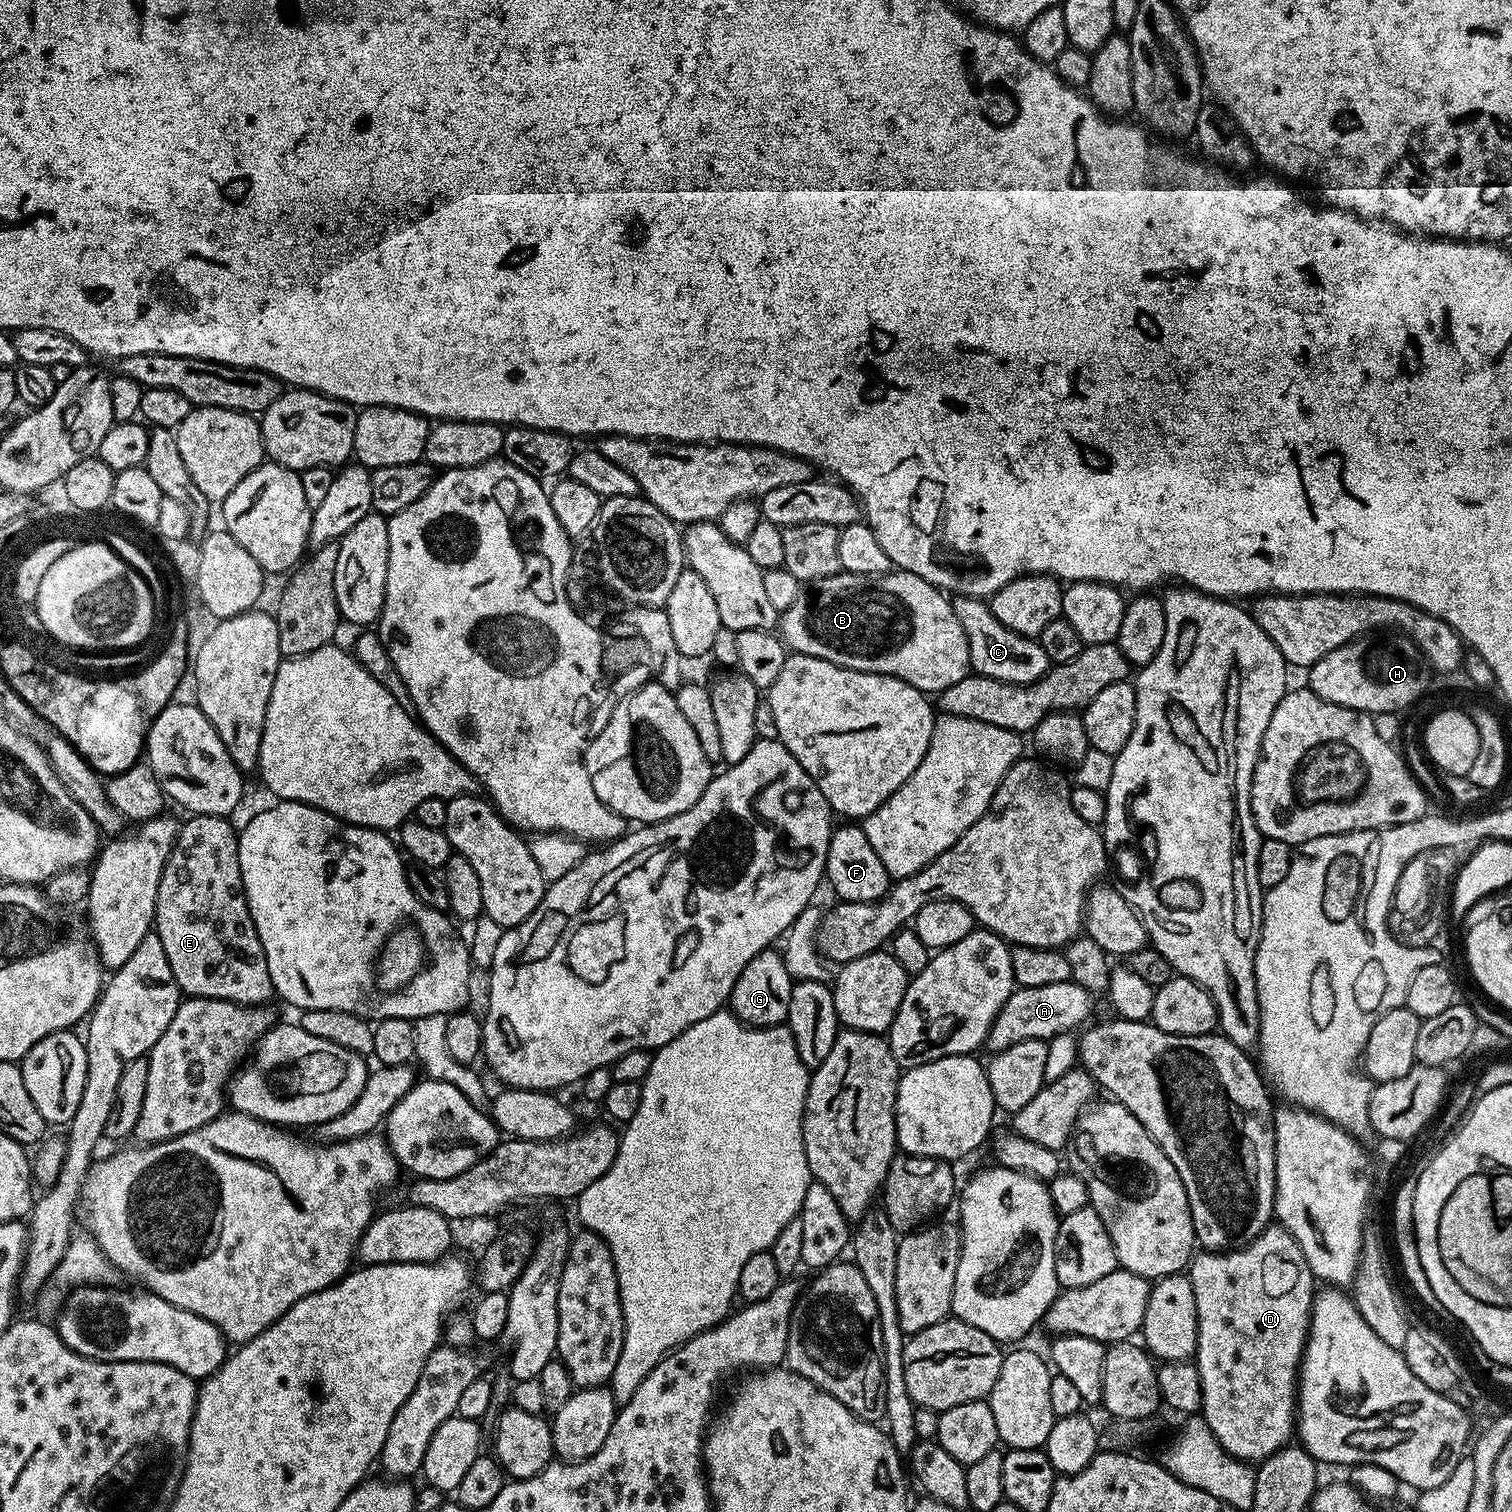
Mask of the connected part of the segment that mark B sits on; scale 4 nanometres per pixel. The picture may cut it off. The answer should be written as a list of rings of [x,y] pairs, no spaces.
[[[843,570],[835,572],[830,578],[813,580],[800,593],[797,594],[792,605],[788,609],[781,611],[778,616],[778,632],[785,645],[793,653],[801,656],[813,656],[822,658],[826,662],[834,662],[843,668],[858,670],[859,672],[877,672],[883,676],[893,676],[910,686],[914,686],[919,692],[925,694],[938,694],[946,690],[946,686],[954,686],[954,682],[962,682],[970,674],[972,663],[970,662],[970,646],[966,642],[966,634],[962,630],[962,622],[958,622],[958,614],[954,614],[952,600],[941,589],[935,588],[933,584],[922,578],[918,574],[912,574],[903,570],[893,570],[883,572],[880,576],[870,574],[858,574],[857,572],[845,572]]]

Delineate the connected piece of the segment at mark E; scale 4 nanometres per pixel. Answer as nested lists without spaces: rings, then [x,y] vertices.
[[[195,814],[187,817],[188,821],[179,825],[176,834],[176,844],[172,847],[172,853],[170,858],[166,862],[166,866],[162,870],[162,878],[158,882],[158,898],[156,899],[156,918],[154,921],[154,935],[158,938],[162,938],[162,950],[166,950],[166,962],[170,962],[170,970],[174,974],[174,982],[180,987],[181,993],[185,997],[197,996],[198,998],[218,998],[219,1000],[225,1000],[226,1002],[234,1002],[235,1004],[254,1004],[257,1006],[264,1006],[269,1003],[268,999],[273,999],[274,989],[272,986],[272,979],[270,978],[270,966],[266,966],[266,954],[262,950],[262,942],[258,938],[258,930],[254,926],[254,918],[250,918],[250,910],[248,909],[248,903],[244,897],[244,887],[242,886],[242,874],[240,873],[240,867],[238,866],[238,842],[240,841],[237,829],[232,829],[232,820],[222,816],[198,816]]]

